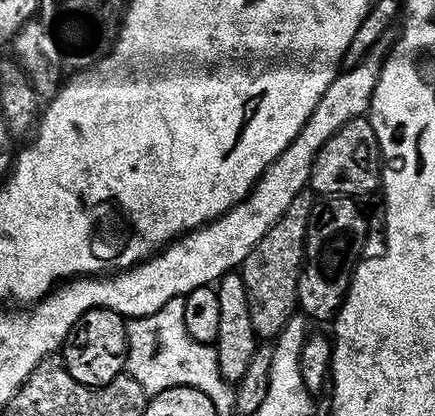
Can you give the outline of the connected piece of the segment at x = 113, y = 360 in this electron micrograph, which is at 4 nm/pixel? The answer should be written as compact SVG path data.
M89 310L70 332L62 351L62 365L83 386L108 386L125 373L128 364L128 322L112 310Z

